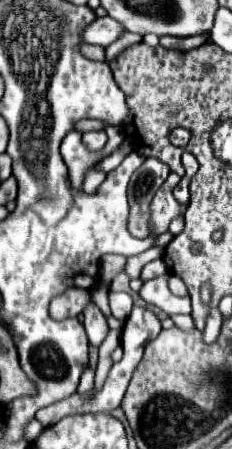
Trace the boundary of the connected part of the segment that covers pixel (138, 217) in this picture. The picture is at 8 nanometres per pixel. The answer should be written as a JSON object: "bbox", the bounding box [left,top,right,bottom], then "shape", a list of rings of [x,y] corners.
{"bbox":[129,158,169,238],"shape":[[[147,158],[141,168],[133,174],[129,182],[129,206],[131,206],[131,216],[129,216],[129,232],[135,238],[145,238],[149,236],[149,204],[159,190],[159,186],[167,180],[169,168],[159,162],[157,158]]]}

